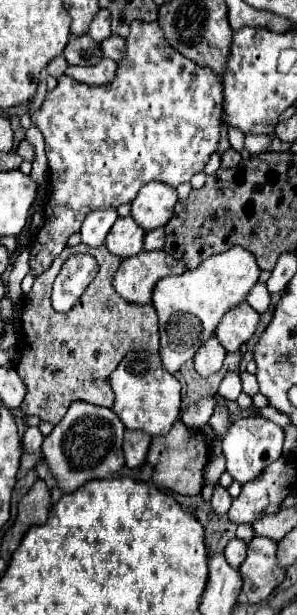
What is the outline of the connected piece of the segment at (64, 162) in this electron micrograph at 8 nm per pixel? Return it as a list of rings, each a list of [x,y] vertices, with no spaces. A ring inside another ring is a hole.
[[[133,21],[125,41],[125,53],[117,63],[117,73],[111,83],[101,87],[85,85],[61,75],[57,87],[45,95],[41,109],[31,115],[33,125],[45,139],[51,183],[51,195],[45,205],[45,223],[31,245],[29,265],[37,275],[49,269],[53,259],[65,249],[67,237],[81,229],[81,223],[89,211],[117,209],[123,203],[131,203],[139,189],[149,181],[159,181],[171,185],[173,189],[181,183],[189,183],[193,175],[203,171],[209,155],[217,151],[223,113],[219,77],[211,69],[193,65],[193,61],[181,57],[181,53],[165,41],[157,21]]]

